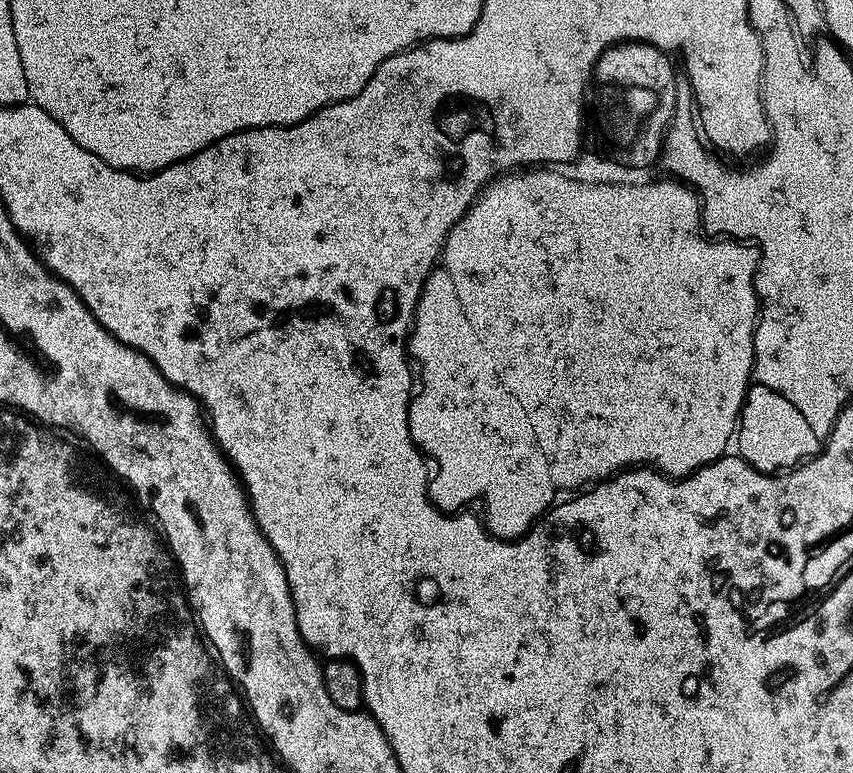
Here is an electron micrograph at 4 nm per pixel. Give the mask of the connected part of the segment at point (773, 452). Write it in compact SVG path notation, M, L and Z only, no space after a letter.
M757 364L752 371L752 384L762 392L762 406L756 406L756 426L741 424L741 435L747 456L754 458L754 462L758 462L766 474L773 469L781 469L782 466L795 467L801 455L813 455L813 452L823 446L821 441L816 440L815 432L807 424L803 412L798 411L796 403L788 400L784 392L776 392L772 384L764 384L764 380L760 380L760 367Z

